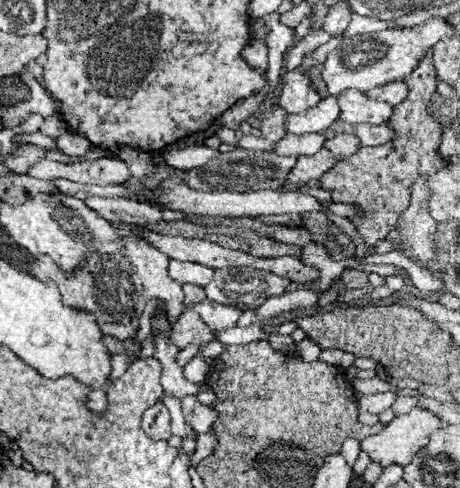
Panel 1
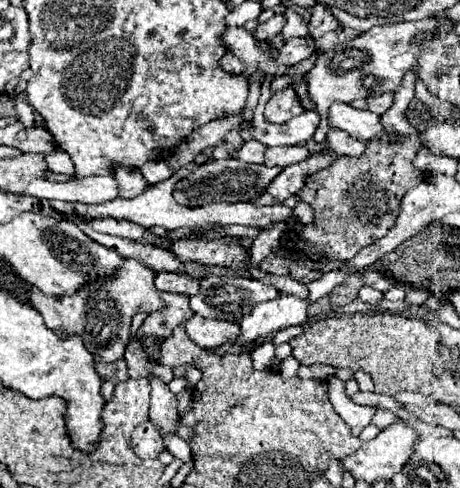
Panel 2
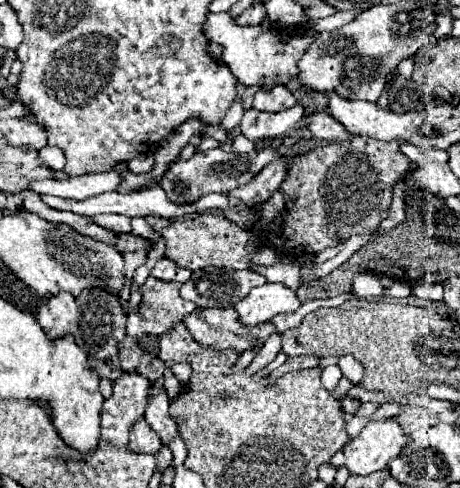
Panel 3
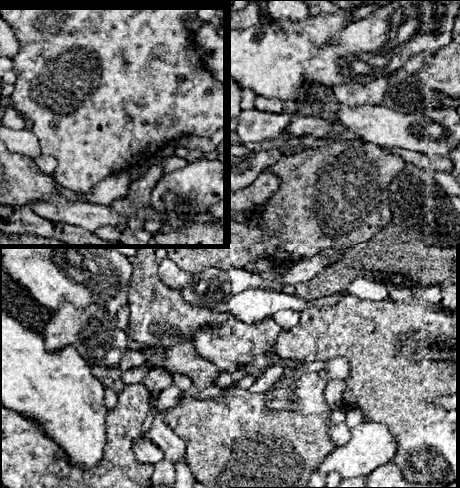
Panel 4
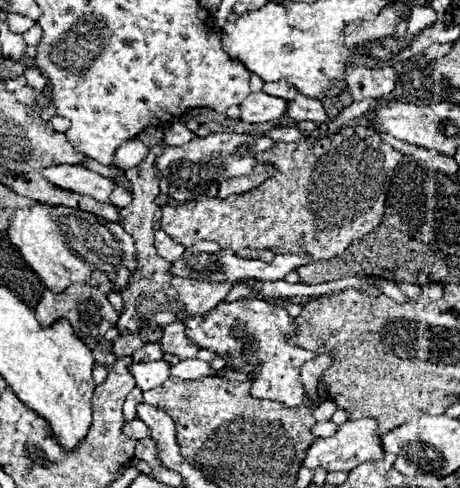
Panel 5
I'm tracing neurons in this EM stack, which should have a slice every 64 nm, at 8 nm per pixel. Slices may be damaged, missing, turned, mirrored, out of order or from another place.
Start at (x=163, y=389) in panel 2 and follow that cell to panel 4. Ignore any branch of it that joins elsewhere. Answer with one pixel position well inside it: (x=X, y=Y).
(x=173, y=447)

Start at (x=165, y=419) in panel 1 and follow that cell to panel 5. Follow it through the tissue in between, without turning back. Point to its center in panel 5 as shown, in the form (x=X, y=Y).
(x=136, y=430)

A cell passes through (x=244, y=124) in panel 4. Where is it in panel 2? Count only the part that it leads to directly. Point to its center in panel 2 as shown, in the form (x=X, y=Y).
(x=292, y=134)

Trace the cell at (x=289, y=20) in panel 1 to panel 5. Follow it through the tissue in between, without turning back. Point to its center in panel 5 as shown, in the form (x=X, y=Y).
(x=252, y=0)

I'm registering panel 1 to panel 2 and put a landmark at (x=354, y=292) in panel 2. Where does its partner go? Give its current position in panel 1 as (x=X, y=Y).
(x=367, y=282)

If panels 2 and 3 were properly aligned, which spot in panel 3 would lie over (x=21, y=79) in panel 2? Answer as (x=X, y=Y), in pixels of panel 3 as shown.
(x=9, y=73)

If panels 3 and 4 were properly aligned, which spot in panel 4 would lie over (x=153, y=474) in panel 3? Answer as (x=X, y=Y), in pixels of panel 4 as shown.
(x=155, y=479)

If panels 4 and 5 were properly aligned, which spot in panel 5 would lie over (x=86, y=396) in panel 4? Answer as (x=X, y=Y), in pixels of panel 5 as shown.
(x=75, y=363)

